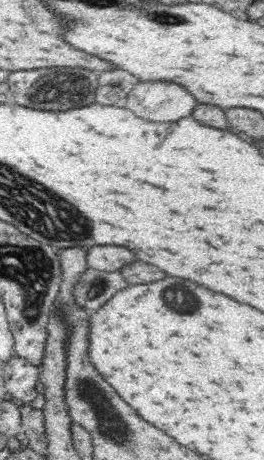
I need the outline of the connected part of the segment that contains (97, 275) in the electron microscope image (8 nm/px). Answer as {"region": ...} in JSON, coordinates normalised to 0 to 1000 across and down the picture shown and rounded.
{"region":[[[345,580],[303,596],[299,609],[277,624],[277,646],[333,678],[398,661],[420,643],[436,643],[436,635],[481,622],[451,589],[390,591]]]}

